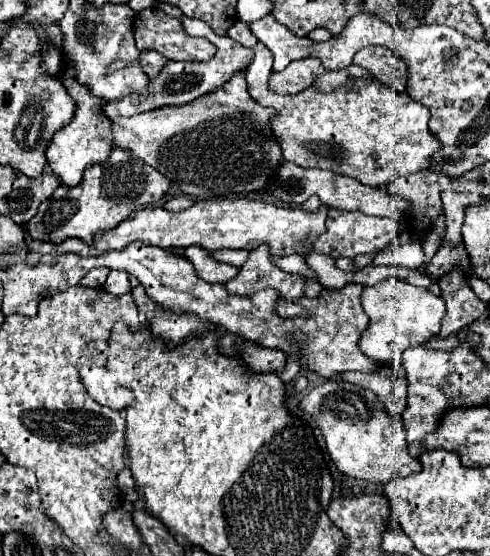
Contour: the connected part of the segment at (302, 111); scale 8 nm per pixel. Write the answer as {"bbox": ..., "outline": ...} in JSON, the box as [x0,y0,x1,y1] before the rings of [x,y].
{"bbox":[228,21,442,187],"outline":[[[236,21],[228,37],[244,47],[254,47],[254,61],[246,69],[248,91],[260,105],[278,111],[278,117],[272,121],[272,131],[282,145],[286,161],[354,177],[370,187],[392,183],[396,177],[418,173],[432,165],[442,143],[428,129],[430,111],[406,91],[396,93],[378,79],[352,79],[348,85],[330,93],[308,87],[296,95],[274,95],[268,89],[268,77],[272,73],[272,53],[268,47],[252,35],[244,21]]]}

